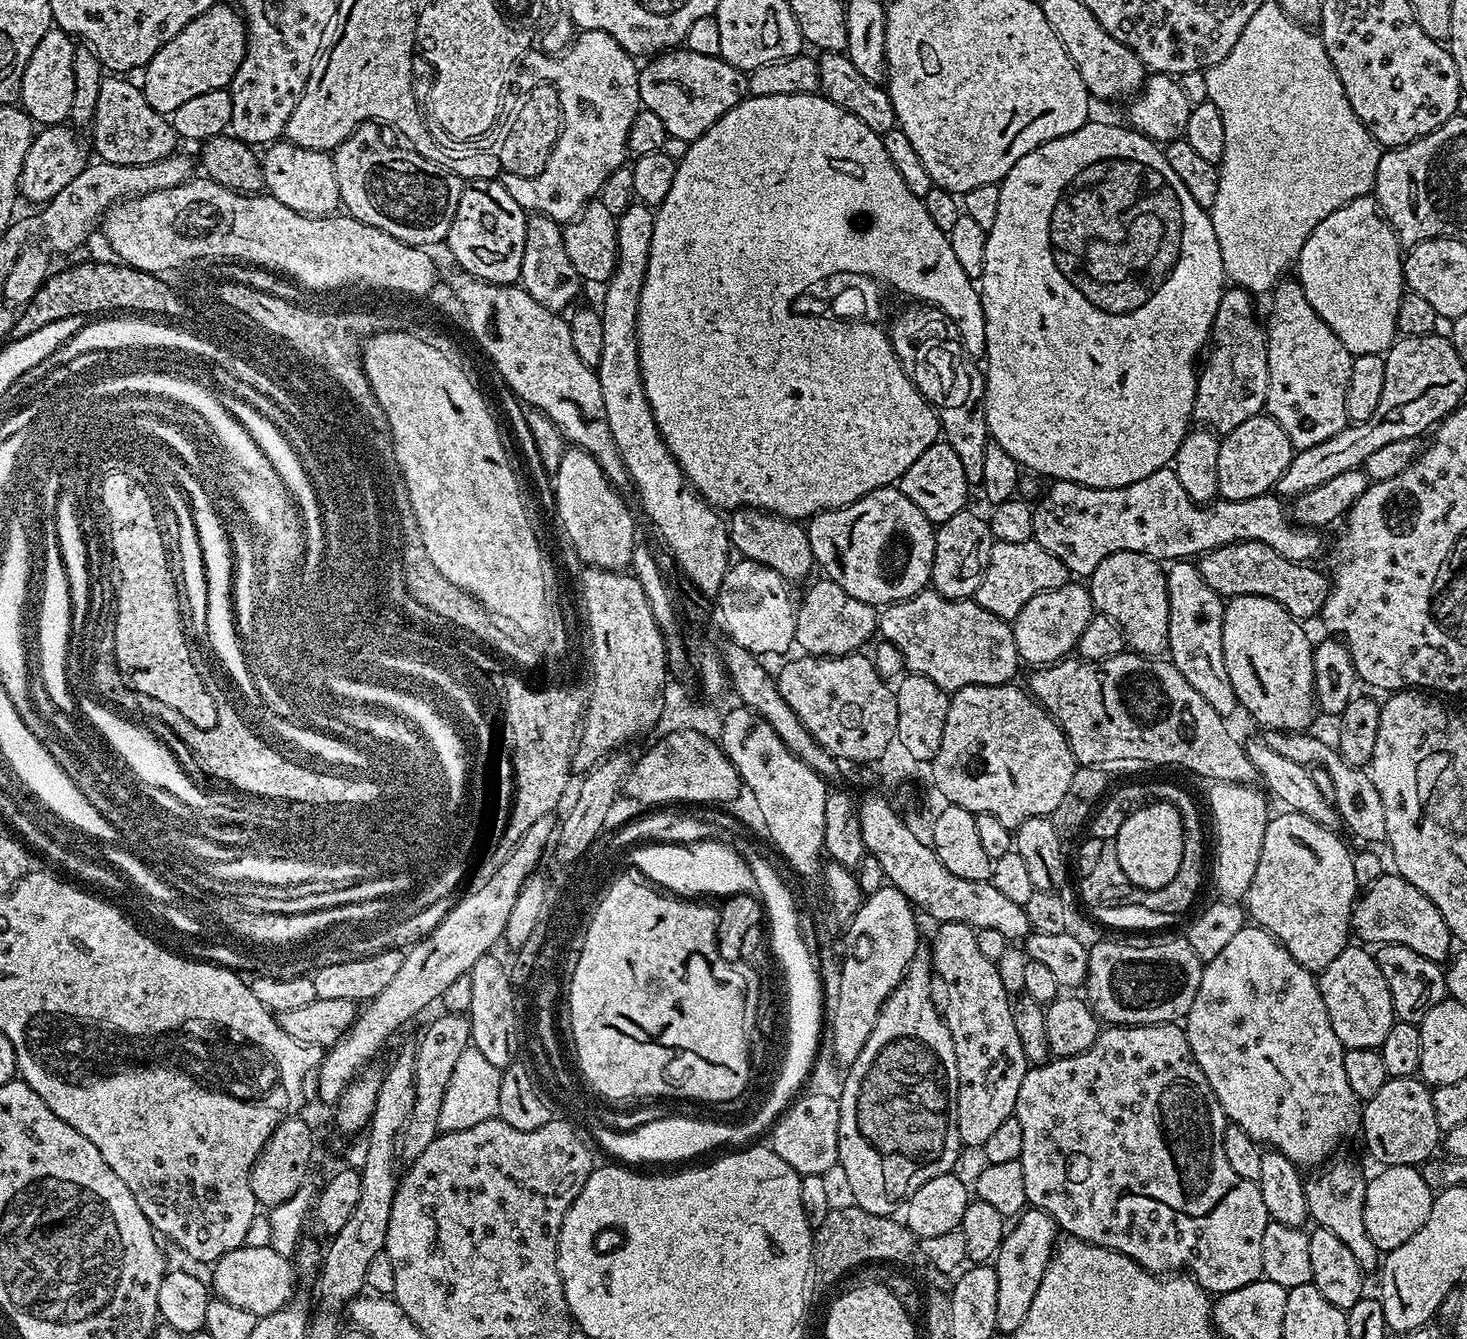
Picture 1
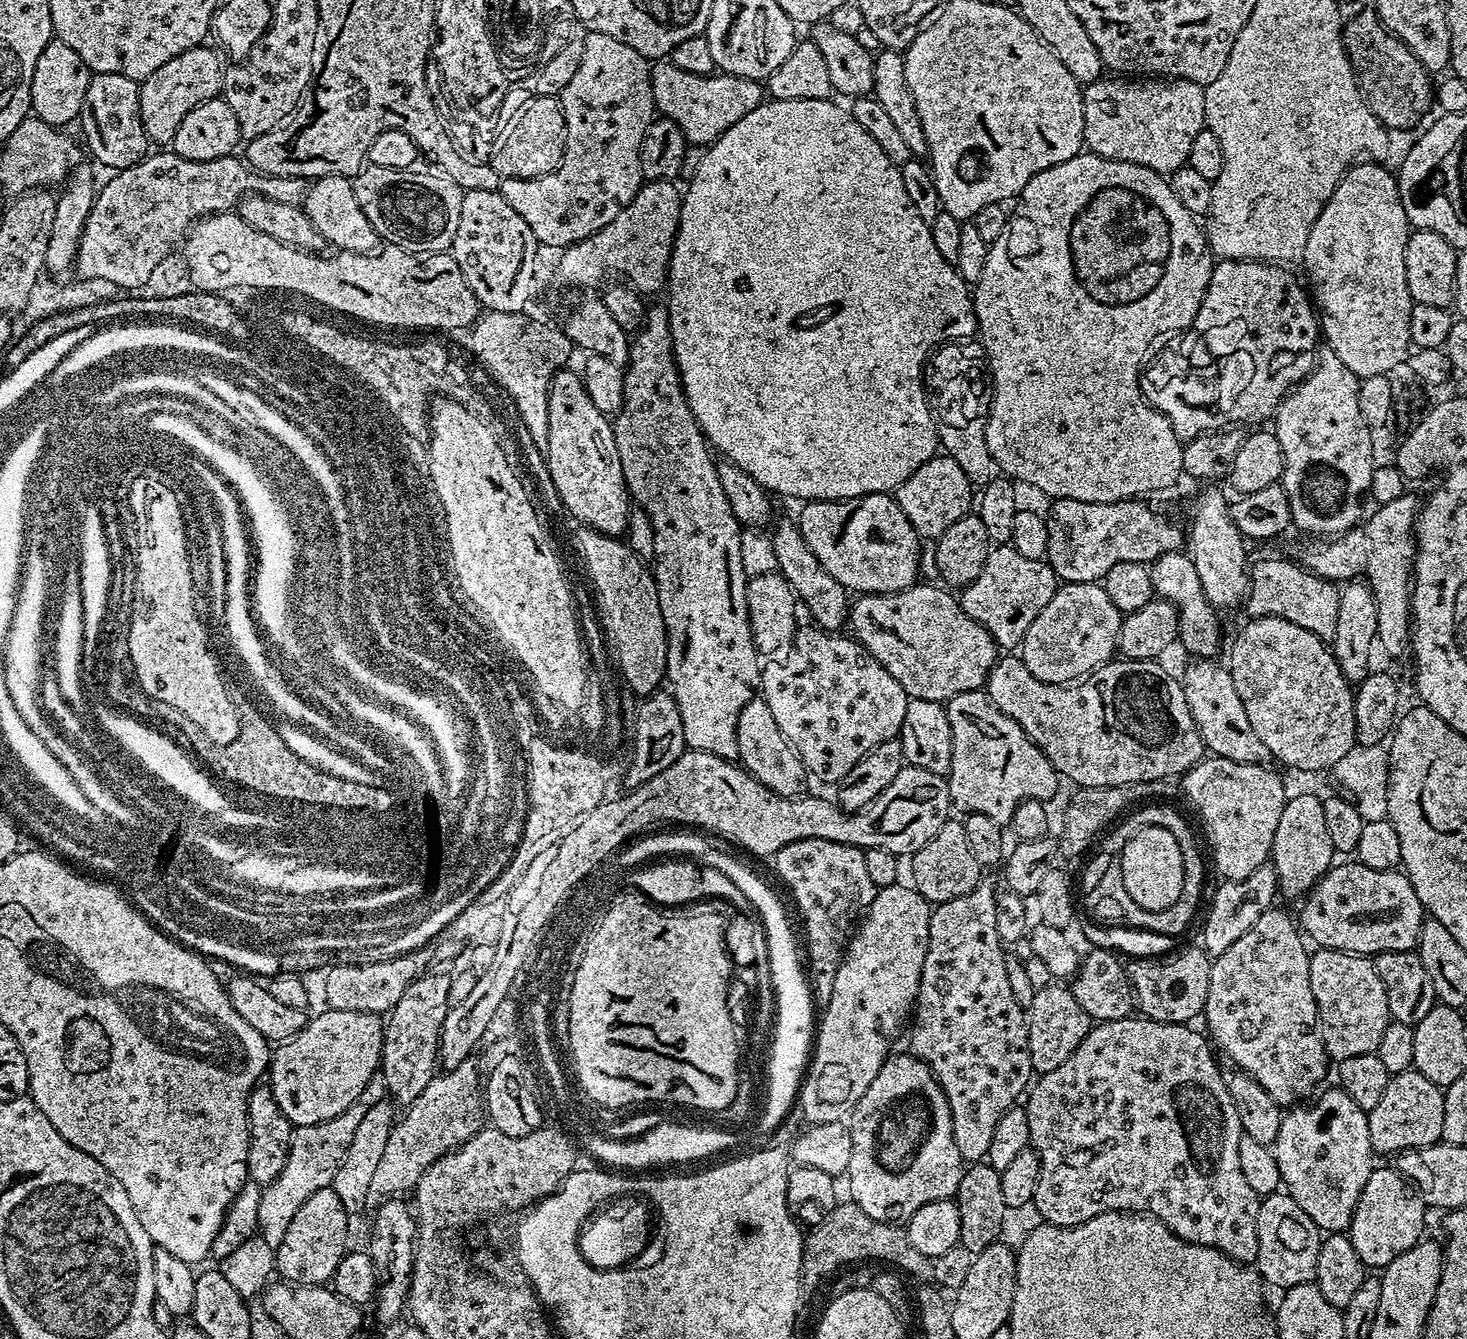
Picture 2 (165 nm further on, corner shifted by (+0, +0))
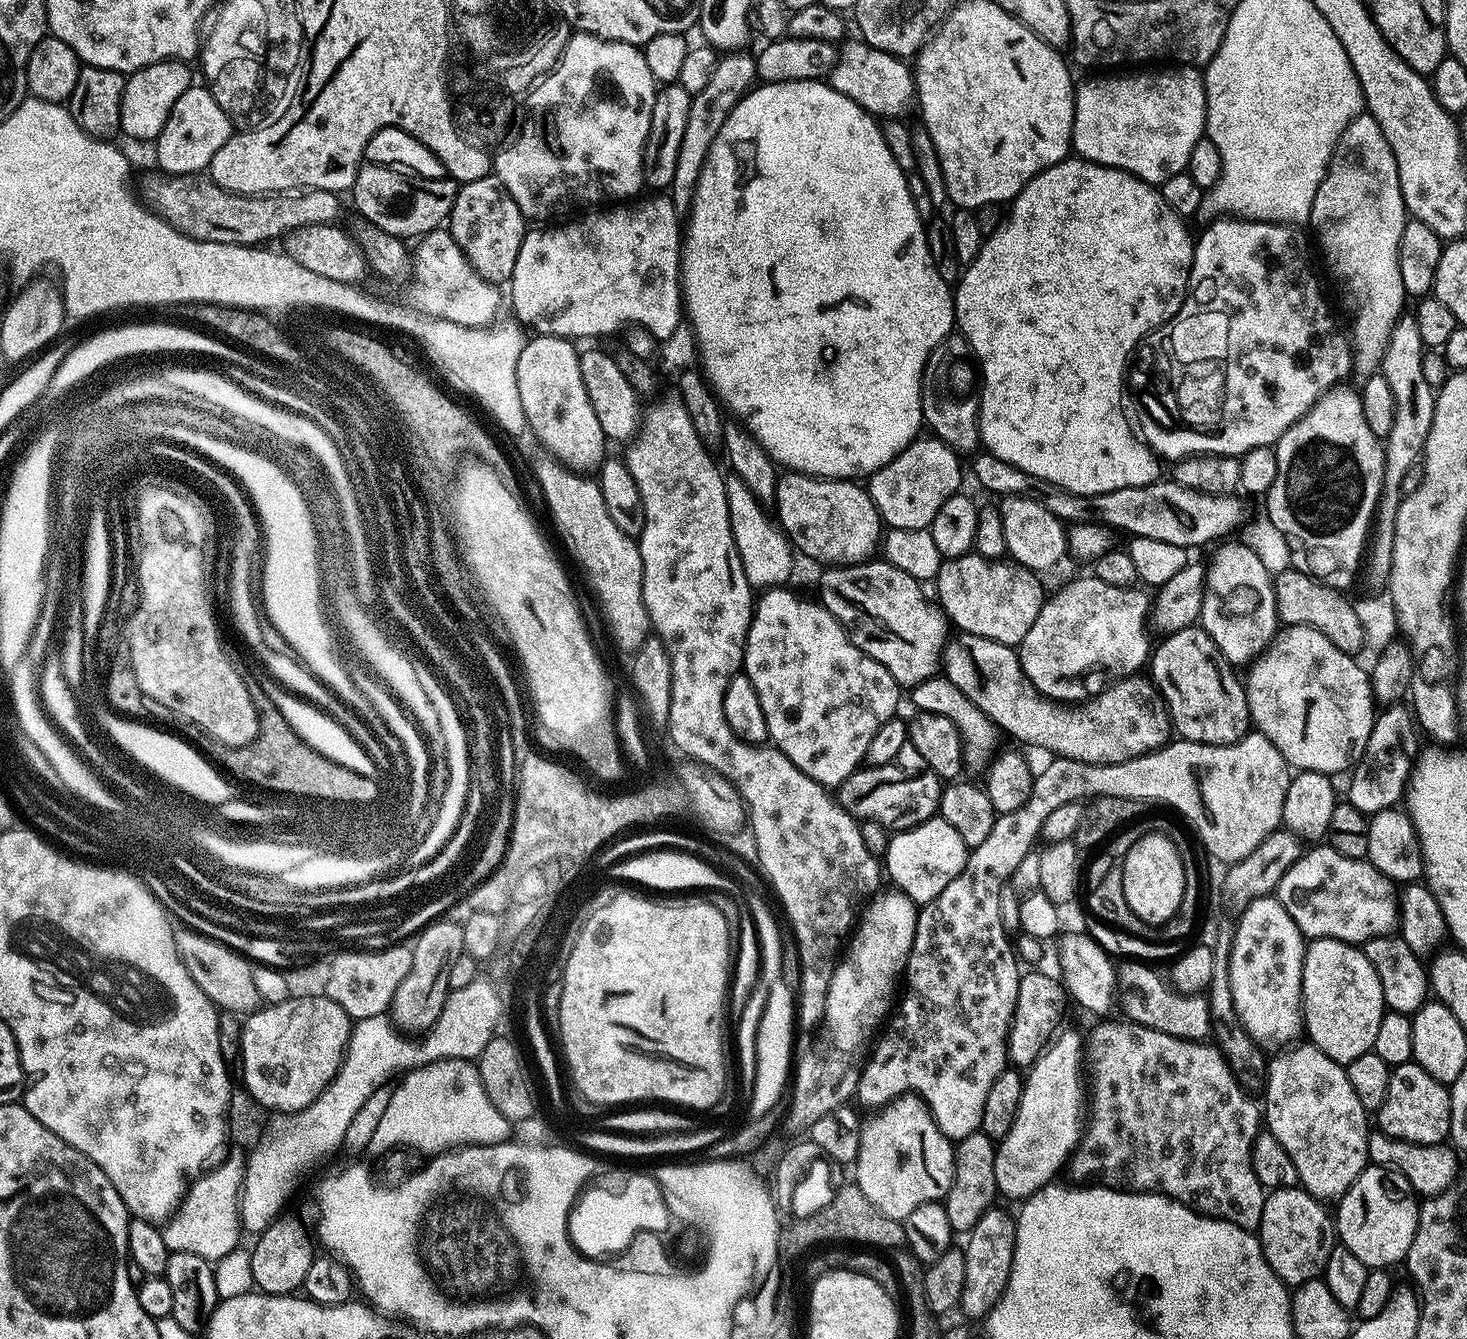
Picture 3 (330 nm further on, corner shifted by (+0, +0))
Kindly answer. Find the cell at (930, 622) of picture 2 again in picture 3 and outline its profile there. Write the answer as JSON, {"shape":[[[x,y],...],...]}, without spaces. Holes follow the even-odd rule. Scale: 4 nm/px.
{"shape":[[[873,558],[863,564],[832,566],[825,572],[828,573],[820,580],[819,603],[844,627],[858,650],[862,650],[867,656],[874,658],[874,662],[890,670],[897,684],[915,686],[941,671],[944,649],[950,640],[950,621],[939,603],[931,599],[928,601],[924,597],[924,592],[920,589],[923,588],[921,581],[898,570],[884,558]]]}

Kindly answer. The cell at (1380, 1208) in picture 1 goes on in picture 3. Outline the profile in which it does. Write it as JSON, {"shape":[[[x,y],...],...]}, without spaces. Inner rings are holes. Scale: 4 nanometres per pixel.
{"shape":[[[1369,1166],[1358,1174],[1358,1178],[1346,1190],[1346,1194],[1341,1196],[1335,1205],[1336,1216],[1334,1212],[1334,1232],[1340,1235],[1339,1243],[1354,1258],[1358,1258],[1368,1269],[1386,1268],[1391,1269],[1392,1264],[1396,1264],[1407,1257],[1412,1241],[1414,1240],[1415,1229],[1418,1226],[1420,1217],[1420,1204],[1418,1197],[1413,1192],[1410,1182],[1400,1172],[1391,1166]]]}

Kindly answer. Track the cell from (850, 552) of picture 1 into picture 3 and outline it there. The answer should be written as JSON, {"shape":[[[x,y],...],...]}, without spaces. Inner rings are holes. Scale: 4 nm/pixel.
{"shape":[[[785,471],[776,482],[774,510],[780,514],[779,525],[784,536],[797,553],[805,552],[812,560],[821,560],[824,566],[863,564],[877,555],[882,544],[882,519],[867,487],[851,480],[822,480],[802,472]]]}

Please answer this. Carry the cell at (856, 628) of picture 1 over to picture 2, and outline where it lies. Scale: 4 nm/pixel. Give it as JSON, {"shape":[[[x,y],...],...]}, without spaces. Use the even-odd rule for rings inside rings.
{"shape":[[[795,519],[775,521],[776,529],[771,529],[770,535],[773,542],[774,557],[777,559],[778,572],[784,576],[792,591],[795,593],[795,599],[802,605],[806,611],[812,615],[811,623],[817,628],[827,628],[829,630],[840,630],[845,627],[846,621],[850,616],[850,596],[846,589],[833,578],[833,576],[824,569],[822,562],[814,558],[810,546],[806,546],[806,538],[802,538],[799,523]]]}

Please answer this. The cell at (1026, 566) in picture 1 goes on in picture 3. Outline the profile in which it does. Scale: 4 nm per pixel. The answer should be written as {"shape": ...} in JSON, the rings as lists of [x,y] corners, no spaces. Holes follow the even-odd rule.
{"shape":[[[979,554],[953,556],[945,559],[938,570],[934,581],[935,599],[949,621],[960,627],[961,633],[1019,646],[1026,638],[1026,630],[1034,626],[1034,618],[1038,618],[1046,599],[1040,580],[1031,568],[1004,558]]]}

